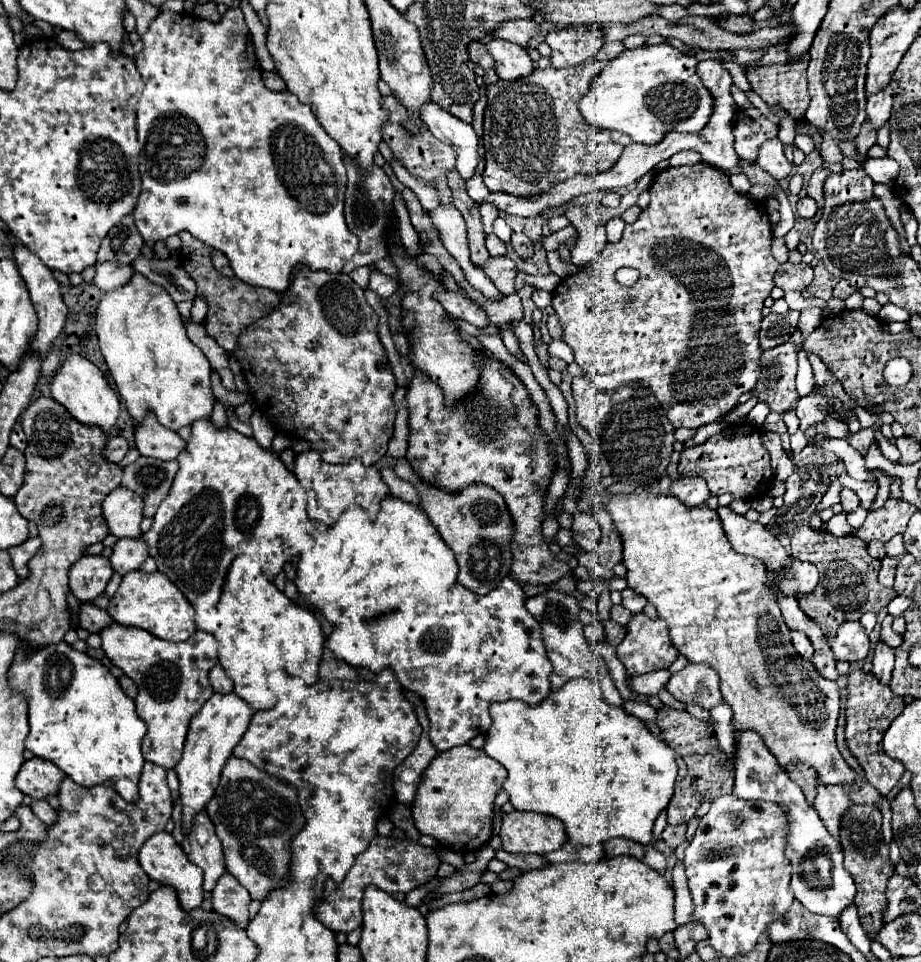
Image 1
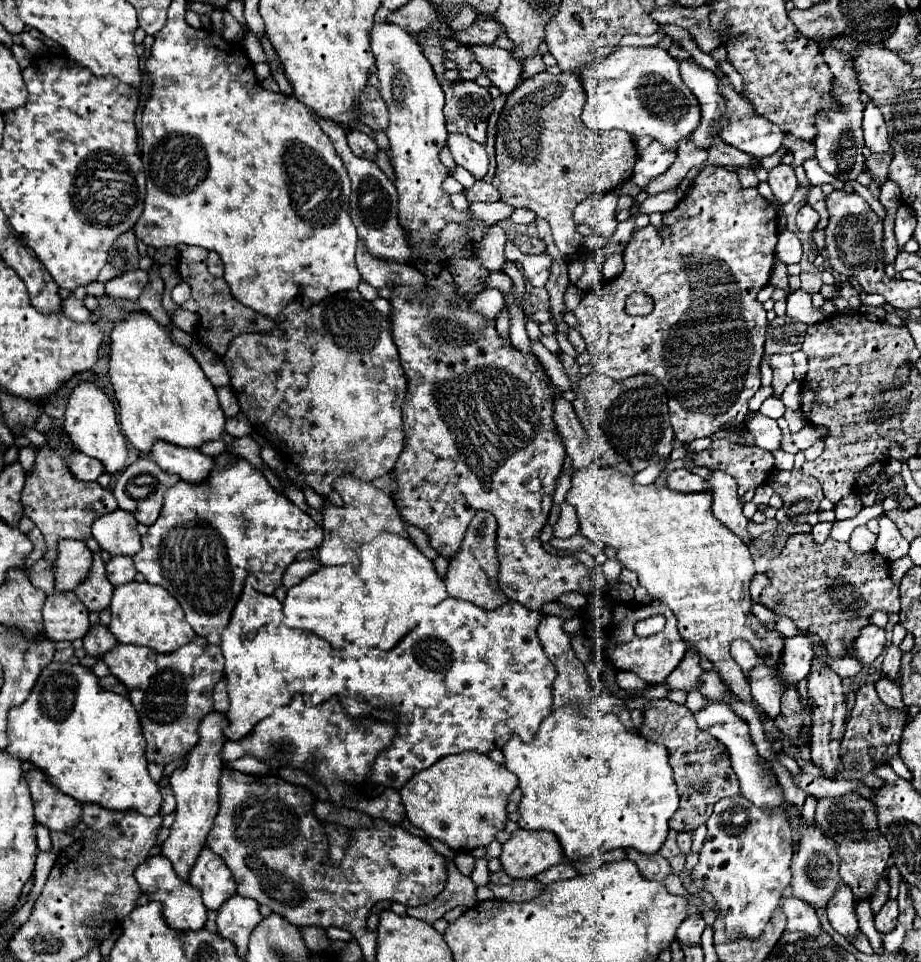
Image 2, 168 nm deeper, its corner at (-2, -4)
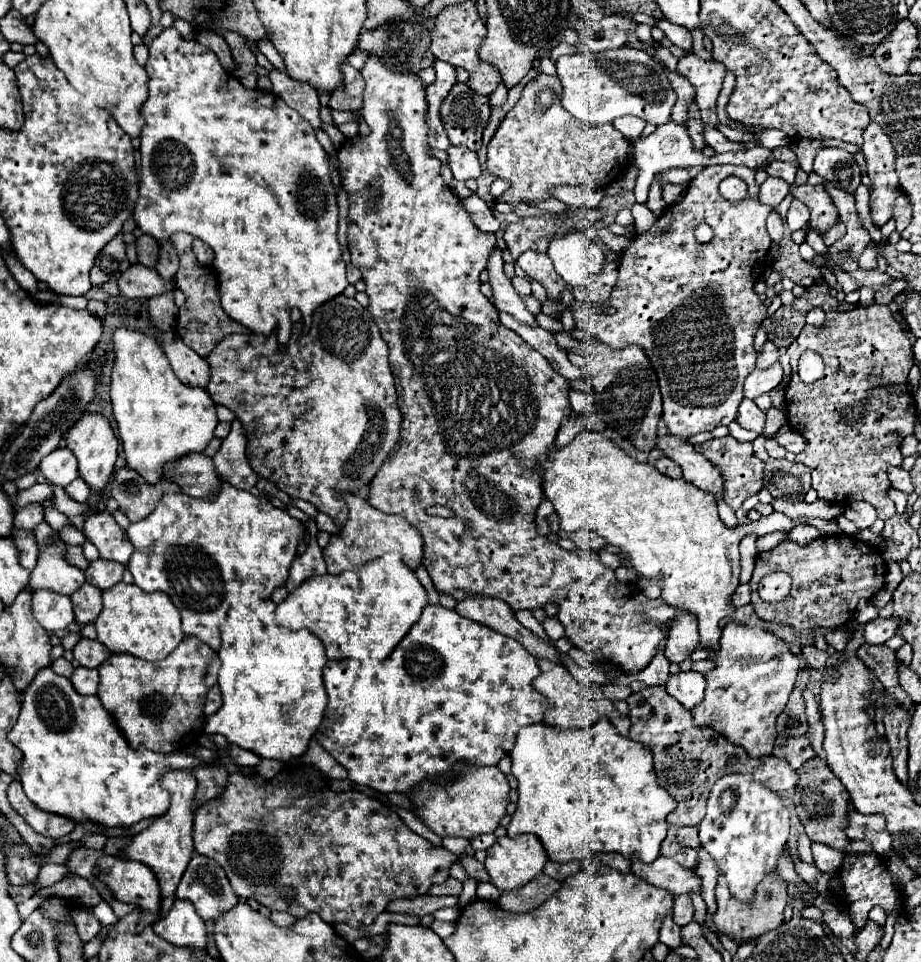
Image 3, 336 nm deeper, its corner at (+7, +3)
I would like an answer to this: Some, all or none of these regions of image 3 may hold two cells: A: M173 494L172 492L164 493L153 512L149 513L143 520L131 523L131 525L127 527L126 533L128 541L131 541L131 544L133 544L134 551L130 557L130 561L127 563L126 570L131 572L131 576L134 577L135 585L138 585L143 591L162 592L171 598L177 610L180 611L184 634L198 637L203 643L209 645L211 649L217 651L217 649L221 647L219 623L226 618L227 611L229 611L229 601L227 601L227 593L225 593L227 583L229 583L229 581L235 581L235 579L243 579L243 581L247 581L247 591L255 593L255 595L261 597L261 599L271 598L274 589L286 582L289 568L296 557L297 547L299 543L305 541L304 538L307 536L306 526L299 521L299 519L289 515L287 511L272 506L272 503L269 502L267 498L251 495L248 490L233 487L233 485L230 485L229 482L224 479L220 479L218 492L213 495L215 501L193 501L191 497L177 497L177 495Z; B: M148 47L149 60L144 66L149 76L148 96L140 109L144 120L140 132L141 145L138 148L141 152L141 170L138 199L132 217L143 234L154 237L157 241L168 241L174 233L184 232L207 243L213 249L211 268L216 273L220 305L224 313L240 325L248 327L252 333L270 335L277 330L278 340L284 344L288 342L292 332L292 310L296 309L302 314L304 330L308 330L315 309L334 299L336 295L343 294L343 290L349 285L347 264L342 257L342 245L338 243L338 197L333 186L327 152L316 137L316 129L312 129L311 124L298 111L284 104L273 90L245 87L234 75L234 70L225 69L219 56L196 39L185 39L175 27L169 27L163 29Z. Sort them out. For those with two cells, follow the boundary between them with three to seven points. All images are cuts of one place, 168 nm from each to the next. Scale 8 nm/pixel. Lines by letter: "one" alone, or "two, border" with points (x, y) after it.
A: one
B: one

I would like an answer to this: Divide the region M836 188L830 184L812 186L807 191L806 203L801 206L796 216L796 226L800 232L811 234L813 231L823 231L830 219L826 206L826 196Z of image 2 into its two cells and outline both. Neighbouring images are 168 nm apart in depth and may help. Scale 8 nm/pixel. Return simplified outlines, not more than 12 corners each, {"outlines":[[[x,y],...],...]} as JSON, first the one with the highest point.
{"outlines":[[[830,184],[812,186],[806,203],[819,214],[814,231],[826,229],[830,214],[826,196],[836,188]],[[807,203],[796,216],[798,230],[813,233],[818,212]]]}

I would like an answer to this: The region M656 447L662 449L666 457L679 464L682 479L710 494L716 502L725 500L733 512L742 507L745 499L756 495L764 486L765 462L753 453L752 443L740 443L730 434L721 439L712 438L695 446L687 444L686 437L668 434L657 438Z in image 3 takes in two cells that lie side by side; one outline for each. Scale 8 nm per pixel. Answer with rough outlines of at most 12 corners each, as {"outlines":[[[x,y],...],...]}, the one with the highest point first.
{"outlines":[[[658,437],[656,447],[679,464],[682,479],[714,501],[723,500],[720,470],[687,444],[686,437]],[[727,434],[694,446],[724,477],[733,512],[764,486],[752,443]]]}

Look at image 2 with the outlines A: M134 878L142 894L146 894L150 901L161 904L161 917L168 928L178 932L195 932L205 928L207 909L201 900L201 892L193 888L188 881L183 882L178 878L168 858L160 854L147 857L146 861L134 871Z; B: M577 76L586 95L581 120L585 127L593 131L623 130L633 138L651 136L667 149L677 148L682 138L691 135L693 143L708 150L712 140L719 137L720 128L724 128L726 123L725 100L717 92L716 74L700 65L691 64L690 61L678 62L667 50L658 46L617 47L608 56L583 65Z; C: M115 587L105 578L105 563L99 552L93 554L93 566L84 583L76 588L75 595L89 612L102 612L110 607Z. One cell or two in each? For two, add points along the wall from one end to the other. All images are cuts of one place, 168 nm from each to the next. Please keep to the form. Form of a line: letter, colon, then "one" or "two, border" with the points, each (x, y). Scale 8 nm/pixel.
A: one
B: two, border (679, 62), (678, 69), (681, 80), (691, 91), (699, 106), (699, 122), (691, 134)
C: one

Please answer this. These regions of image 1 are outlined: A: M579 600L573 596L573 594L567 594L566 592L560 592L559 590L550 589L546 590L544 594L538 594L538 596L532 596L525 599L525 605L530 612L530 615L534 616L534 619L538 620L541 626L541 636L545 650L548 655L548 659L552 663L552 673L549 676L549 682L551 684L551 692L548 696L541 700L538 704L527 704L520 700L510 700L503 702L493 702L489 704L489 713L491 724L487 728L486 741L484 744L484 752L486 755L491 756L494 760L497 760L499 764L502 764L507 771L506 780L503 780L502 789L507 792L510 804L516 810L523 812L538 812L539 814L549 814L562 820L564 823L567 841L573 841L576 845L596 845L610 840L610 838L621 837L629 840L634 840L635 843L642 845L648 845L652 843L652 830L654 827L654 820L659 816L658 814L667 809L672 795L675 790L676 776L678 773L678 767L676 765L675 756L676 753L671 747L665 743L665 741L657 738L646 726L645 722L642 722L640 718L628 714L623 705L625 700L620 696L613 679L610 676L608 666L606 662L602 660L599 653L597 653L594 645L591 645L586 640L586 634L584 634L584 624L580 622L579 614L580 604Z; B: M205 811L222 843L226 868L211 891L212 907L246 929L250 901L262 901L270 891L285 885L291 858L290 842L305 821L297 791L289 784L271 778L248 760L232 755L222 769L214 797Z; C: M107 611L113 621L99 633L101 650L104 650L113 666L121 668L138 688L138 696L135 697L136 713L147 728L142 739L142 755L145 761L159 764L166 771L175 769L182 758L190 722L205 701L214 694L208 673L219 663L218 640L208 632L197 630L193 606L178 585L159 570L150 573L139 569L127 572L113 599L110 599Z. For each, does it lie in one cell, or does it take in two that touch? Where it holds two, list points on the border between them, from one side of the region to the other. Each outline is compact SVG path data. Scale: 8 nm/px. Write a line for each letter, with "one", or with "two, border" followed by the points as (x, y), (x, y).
A: two, border (551, 690), (558, 689), (571, 677), (596, 678), (601, 695), (609, 703), (622, 707)
B: two, border (226, 871), (229, 871), (253, 898)
C: two, border (112, 621), (141, 627), (170, 641), (181, 641), (197, 631)

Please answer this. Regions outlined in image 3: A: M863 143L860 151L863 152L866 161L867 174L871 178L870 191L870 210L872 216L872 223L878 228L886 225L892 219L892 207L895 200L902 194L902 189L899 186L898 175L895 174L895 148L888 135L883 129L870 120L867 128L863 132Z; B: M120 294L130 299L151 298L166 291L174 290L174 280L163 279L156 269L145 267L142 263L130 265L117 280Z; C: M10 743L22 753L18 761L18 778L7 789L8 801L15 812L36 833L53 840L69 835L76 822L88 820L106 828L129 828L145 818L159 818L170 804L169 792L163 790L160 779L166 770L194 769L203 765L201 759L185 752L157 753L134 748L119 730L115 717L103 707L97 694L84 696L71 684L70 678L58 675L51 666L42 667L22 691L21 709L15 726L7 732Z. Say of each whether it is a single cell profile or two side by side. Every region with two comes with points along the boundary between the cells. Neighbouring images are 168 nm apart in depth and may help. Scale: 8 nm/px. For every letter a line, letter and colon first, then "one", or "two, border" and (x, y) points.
A: one
B: one
C: two, border (18, 777), (23, 791), (34, 804), (44, 811), (67, 816), (75, 822)

